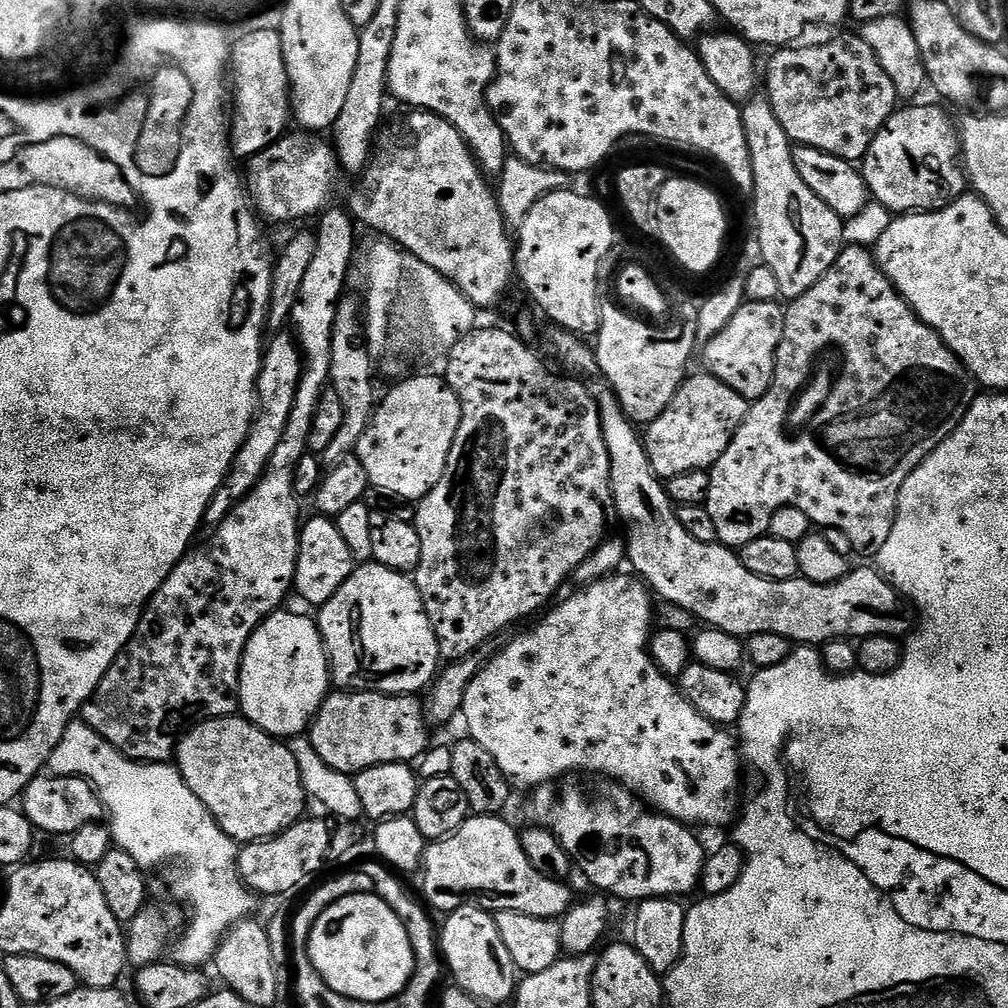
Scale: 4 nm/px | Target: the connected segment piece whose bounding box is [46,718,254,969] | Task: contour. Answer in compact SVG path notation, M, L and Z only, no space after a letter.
M80 718L73 719L72 723L66 726L62 734L62 742L58 742L54 754L50 754L46 768L53 776L81 776L95 788L100 801L104 804L107 819L110 821L115 847L130 854L130 858L134 858L134 862L138 862L140 868L151 870L151 868L160 868L163 864L172 864L172 869L168 872L169 878L172 879L172 892L181 905L188 904L187 911L190 913L190 919L182 935L174 944L175 963L194 969L204 966L200 964L206 963L207 960L209 963L215 957L220 948L220 942L228 935L228 931L235 924L253 915L254 896L241 882L236 869L238 855L236 841L229 838L216 825L210 810L206 810L206 806L198 802L198 794L194 794L194 790L186 786L179 768L171 763L145 764L138 760L126 759L117 748L106 742L106 738L99 736Z

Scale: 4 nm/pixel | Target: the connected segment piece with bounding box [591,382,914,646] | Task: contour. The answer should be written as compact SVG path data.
M600 382L597 388L591 389L591 393L600 411L602 434L606 438L606 450L610 454L612 502L615 515L620 515L620 520L624 523L627 563L632 563L631 571L661 601L682 606L682 610L690 610L697 621L731 636L747 638L754 634L782 634L782 638L791 640L796 646L823 646L830 640L866 636L904 638L913 631L914 612L909 601L875 567L853 567L833 584L819 584L803 578L778 582L758 578L758 574L750 574L750 570L742 566L739 555L725 544L698 542L698 538L694 538L694 534L690 534L690 530L686 530L686 526L682 526L682 522L676 517L677 505L672 503L667 487L653 470L645 441L641 433L640 436L636 433L639 432L637 425L625 414L615 392L607 383Z

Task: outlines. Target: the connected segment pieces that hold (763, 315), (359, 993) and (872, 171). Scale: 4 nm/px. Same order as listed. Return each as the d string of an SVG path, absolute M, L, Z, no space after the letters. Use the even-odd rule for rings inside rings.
M775 300L770 302L745 302L726 322L726 326L708 344L703 345L704 364L707 375L718 378L738 393L743 400L762 398L770 390L774 378L776 351L782 342L784 308Z
M360 892L356 896L344 896L331 904L321 914L308 943L310 962L314 970L324 980L324 987L329 993L337 992L348 1000L361 1000L364 1004L380 1004L383 1000L392 1000L407 989L416 970L416 959L406 926L400 921L399 911L392 908L372 892Z
M913 103L913 108L901 107L882 126L870 150L862 161L864 181L868 183L871 199L886 206L893 214L936 212L952 204L966 192L966 173L962 163L962 145L957 125L940 108L932 104Z

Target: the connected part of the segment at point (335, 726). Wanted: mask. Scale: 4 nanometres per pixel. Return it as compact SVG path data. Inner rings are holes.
M336 690L325 698L310 725L310 739L318 758L339 772L355 774L383 764L416 762L428 751L430 721L426 708L412 694L371 690Z

